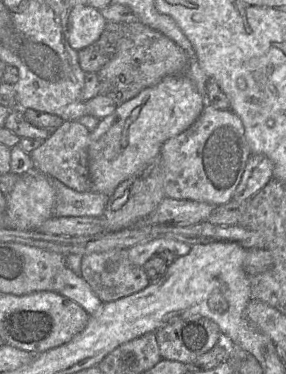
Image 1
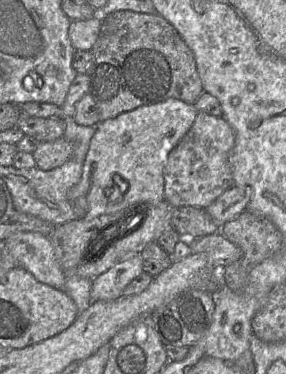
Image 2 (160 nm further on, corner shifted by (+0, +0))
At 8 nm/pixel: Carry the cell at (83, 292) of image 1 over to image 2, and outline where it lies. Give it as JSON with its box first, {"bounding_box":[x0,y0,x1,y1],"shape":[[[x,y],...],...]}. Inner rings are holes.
{"bounding_box":[4,232,66,289],"shape":[[[16,232],[4,240],[7,249],[16,261],[17,267],[30,272],[36,280],[55,289],[65,289],[66,273],[58,262],[49,236],[38,232]]]}

